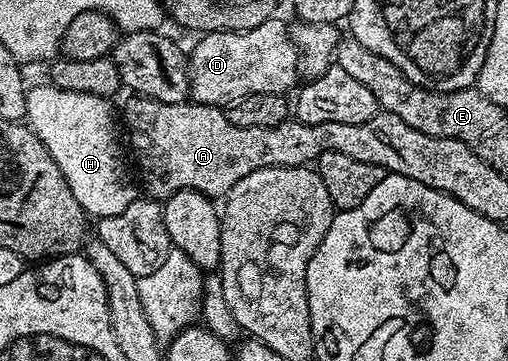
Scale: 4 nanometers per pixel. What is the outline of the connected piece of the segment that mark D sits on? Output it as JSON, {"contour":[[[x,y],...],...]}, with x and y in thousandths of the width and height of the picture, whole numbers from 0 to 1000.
{"contour":[[[553,53],[516,64],[512,75],[476,91],[457,91],[447,78],[429,91],[406,91],[390,100],[386,114],[380,147],[376,136],[370,150],[372,263],[390,291],[441,296],[463,274],[478,274],[478,263],[504,258],[561,263],[569,244],[575,249],[587,233],[585,125]]]}

